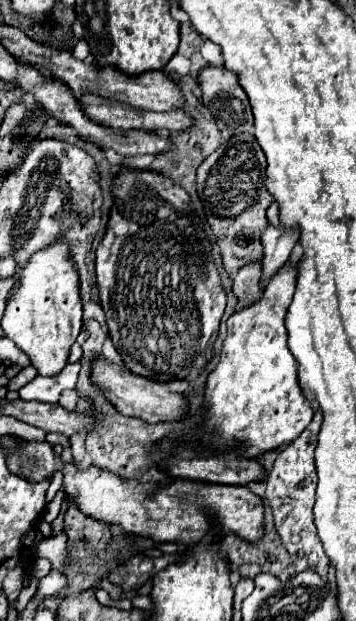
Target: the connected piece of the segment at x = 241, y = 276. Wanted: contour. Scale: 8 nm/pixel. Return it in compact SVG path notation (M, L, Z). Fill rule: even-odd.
M248 264L238 270L232 282L232 292L238 298L238 308L254 304L260 296L260 264Z

